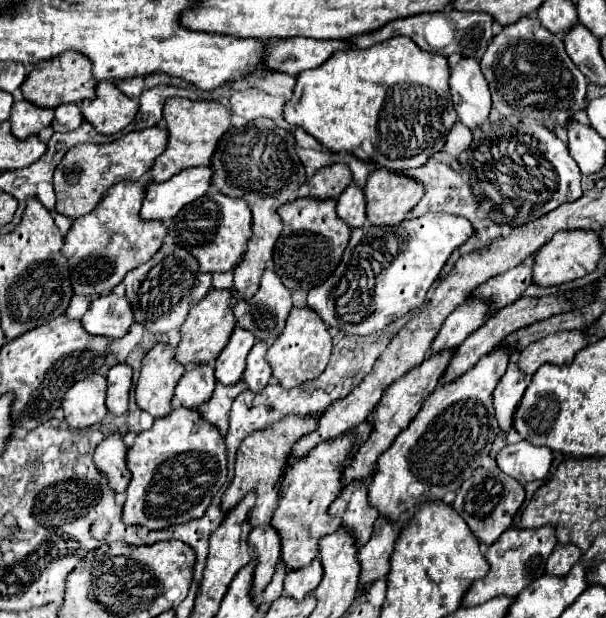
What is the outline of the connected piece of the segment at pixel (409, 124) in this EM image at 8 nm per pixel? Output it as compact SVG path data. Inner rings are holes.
M393 36L367 50L337 52L319 68L301 72L283 116L331 152L349 152L393 172L423 166L443 148L451 126L457 122L449 96L447 58L423 52L407 36ZM377 138L381 150L375 146ZM363 142L369 142L373 150L363 150Z

